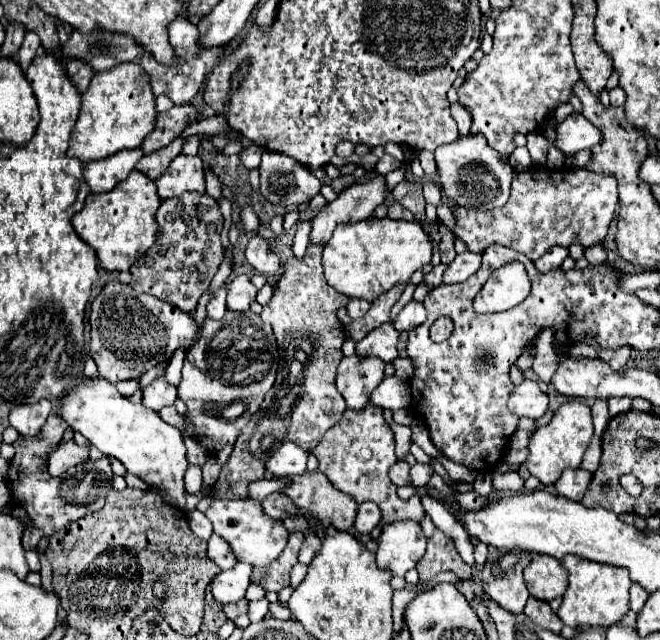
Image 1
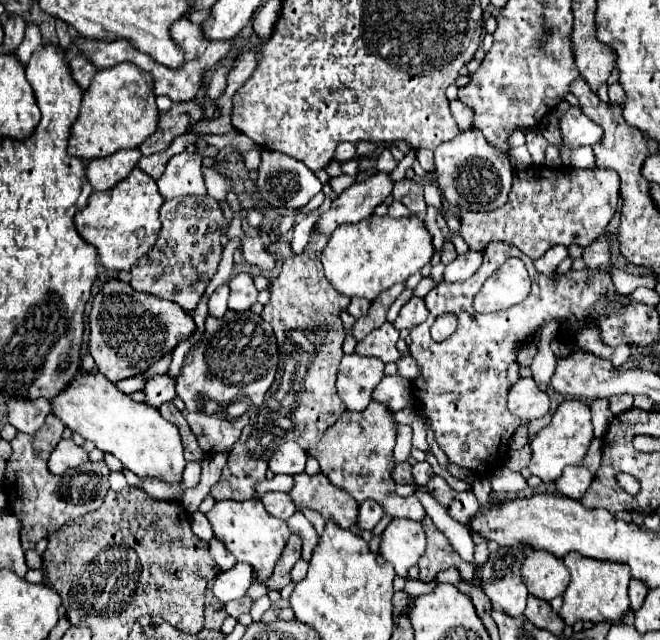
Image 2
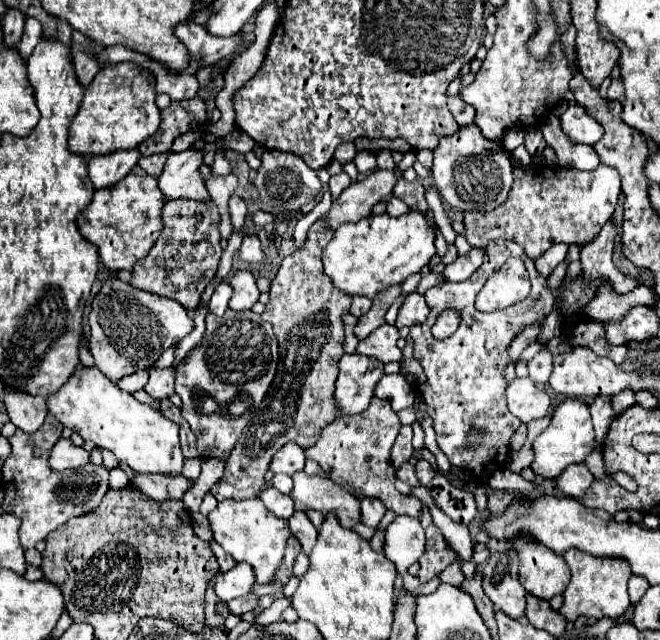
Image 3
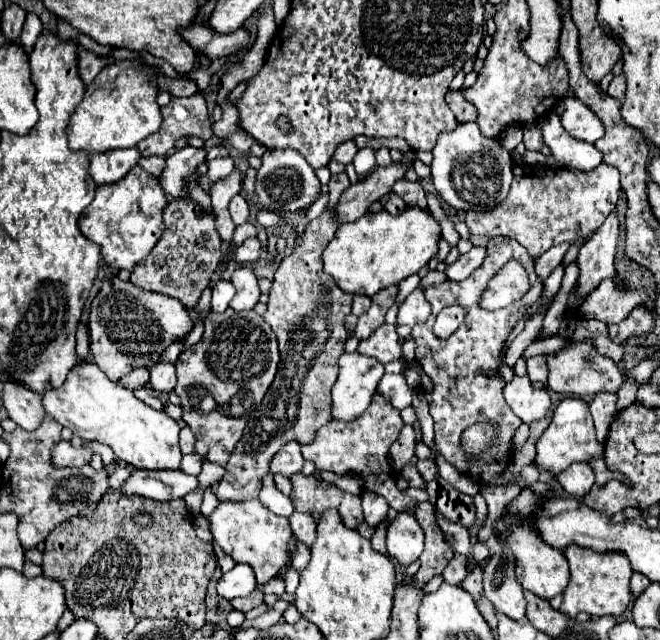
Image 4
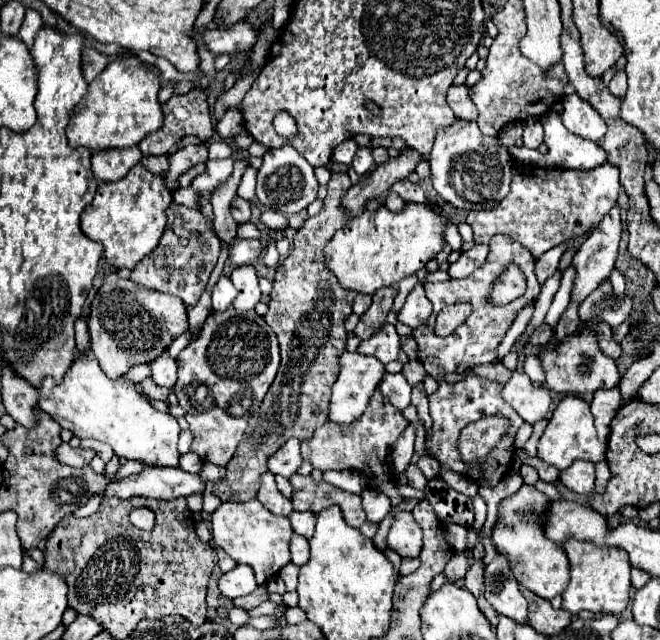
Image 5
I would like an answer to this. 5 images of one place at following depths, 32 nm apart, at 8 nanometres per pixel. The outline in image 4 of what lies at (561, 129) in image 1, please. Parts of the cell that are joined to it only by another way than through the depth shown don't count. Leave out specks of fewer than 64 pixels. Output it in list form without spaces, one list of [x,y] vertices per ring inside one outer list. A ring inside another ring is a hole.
[[[566,96],[564,106],[566,110],[562,114],[562,126],[572,136],[576,136],[578,140],[588,140],[588,142],[596,142],[598,138],[604,136],[606,128],[602,120],[576,96]]]

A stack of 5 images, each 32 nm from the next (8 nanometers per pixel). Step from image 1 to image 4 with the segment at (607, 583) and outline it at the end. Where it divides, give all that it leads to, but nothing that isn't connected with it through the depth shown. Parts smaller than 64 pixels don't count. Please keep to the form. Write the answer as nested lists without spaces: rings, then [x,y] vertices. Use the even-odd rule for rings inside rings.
[[[570,544],[564,550],[570,564],[570,584],[564,590],[564,602],[560,610],[574,618],[578,612],[588,612],[592,616],[620,616],[630,604],[630,562],[622,552],[596,552],[578,544]]]

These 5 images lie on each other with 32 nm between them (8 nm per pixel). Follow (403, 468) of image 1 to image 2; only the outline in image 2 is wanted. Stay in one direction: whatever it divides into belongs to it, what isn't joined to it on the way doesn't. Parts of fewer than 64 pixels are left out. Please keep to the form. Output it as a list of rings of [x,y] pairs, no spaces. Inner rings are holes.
[[[402,462],[394,468],[392,472],[392,478],[396,482],[402,482],[402,484],[414,484],[414,476],[412,476],[412,466],[408,462]]]

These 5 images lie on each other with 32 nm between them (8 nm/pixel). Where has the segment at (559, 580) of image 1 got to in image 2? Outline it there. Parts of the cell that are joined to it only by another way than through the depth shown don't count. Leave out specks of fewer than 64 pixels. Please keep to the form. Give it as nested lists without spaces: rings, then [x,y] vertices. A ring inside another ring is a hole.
[[[524,546],[522,552],[524,552],[524,564],[520,572],[528,592],[542,600],[562,596],[570,582],[570,572],[564,566],[564,560],[552,556],[546,550],[536,550],[530,546]]]

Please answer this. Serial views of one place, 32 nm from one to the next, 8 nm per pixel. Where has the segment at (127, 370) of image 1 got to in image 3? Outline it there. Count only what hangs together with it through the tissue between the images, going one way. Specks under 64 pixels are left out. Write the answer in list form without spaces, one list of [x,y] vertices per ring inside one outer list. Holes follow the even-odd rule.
[[[110,278],[92,302],[88,348],[100,372],[116,382],[122,376],[152,366],[166,348],[178,344],[192,328],[194,322],[180,302],[154,296],[152,292],[138,290],[128,282]]]

